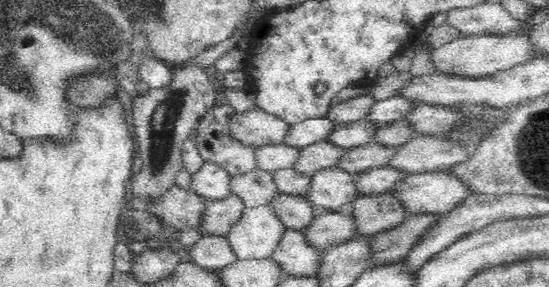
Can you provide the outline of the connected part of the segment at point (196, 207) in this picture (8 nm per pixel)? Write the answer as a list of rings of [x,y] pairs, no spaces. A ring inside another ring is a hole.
[[[177,185],[155,204],[152,202],[145,205],[143,201],[141,204],[150,212],[157,213],[162,223],[180,231],[187,229],[201,231],[207,208],[207,200],[201,195],[192,189],[184,190]]]

